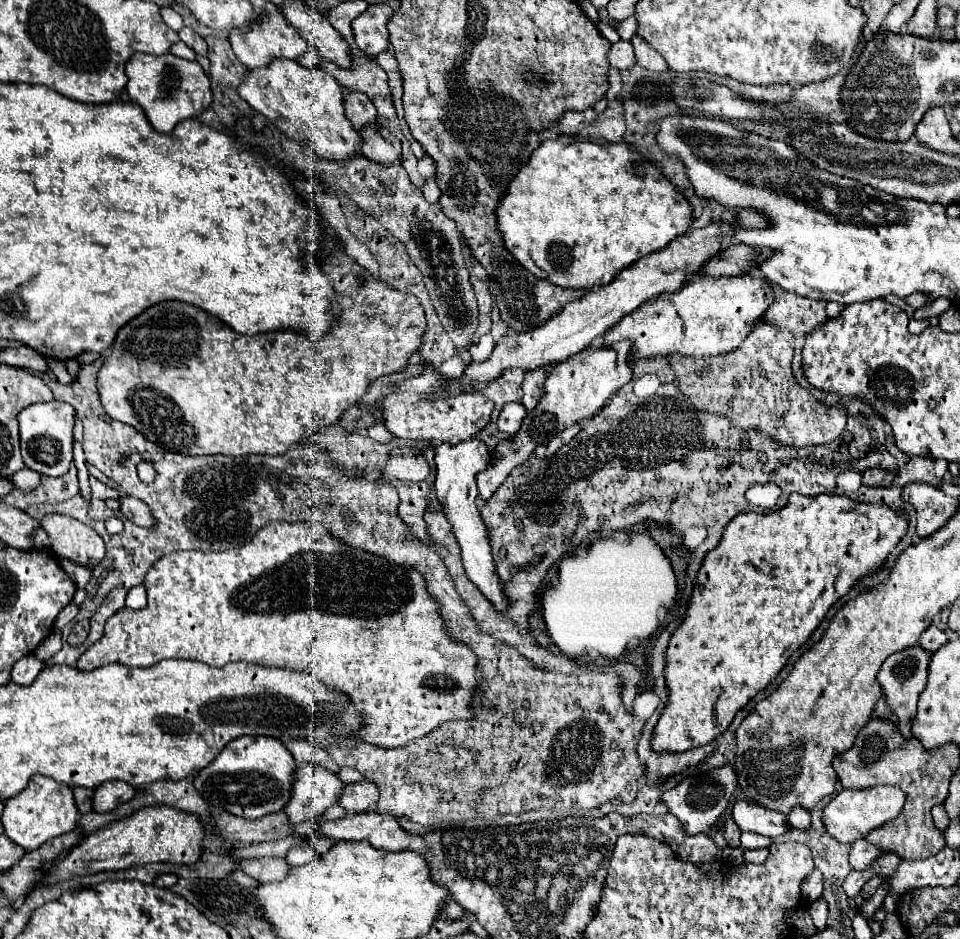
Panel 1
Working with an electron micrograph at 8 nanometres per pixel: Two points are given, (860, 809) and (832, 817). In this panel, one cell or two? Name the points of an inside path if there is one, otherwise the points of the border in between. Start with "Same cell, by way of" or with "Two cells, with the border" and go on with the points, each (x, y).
Same cell, by way of (846, 817)

